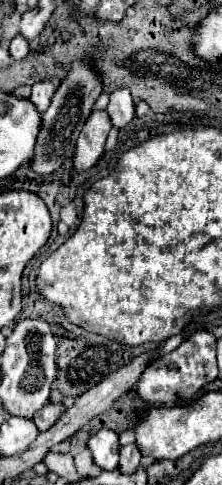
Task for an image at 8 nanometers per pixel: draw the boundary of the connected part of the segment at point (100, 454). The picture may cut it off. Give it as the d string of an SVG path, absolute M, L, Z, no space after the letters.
M103 429L97 431L89 441L87 441L95 465L101 469L117 469L119 467L119 435L115 431Z

